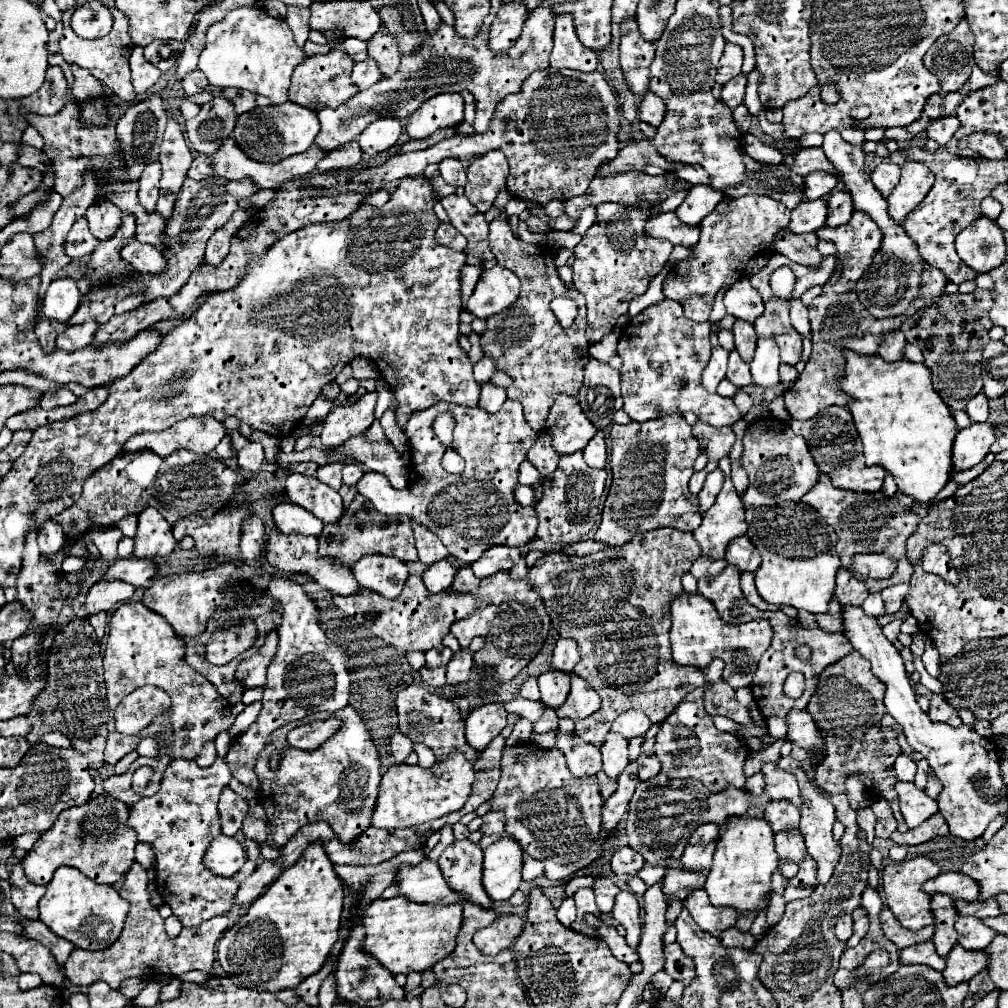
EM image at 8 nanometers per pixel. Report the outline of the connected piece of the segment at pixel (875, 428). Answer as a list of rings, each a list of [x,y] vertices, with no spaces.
[[[846,352],[846,370],[842,378],[842,390],[854,398],[848,406],[854,416],[856,430],[864,444],[864,456],[868,466],[882,466],[894,478],[906,496],[914,498],[920,504],[926,504],[936,498],[936,494],[946,486],[952,476],[952,442],[958,434],[956,422],[952,418],[950,408],[932,388],[932,372],[924,364],[914,364],[908,360],[900,362],[884,362],[880,356],[860,356],[854,352]]]

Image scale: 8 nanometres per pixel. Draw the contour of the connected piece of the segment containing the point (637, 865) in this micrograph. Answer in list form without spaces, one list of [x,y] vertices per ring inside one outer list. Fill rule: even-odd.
[[[620,846],[612,850],[610,866],[616,876],[630,876],[630,874],[636,874],[644,866],[644,858],[630,846]]]

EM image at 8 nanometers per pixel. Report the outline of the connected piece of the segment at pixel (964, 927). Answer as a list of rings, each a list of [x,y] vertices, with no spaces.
[[[960,916],[956,920],[956,930],[958,930],[958,944],[964,946],[966,950],[984,950],[996,936],[992,928],[988,928],[976,916]]]

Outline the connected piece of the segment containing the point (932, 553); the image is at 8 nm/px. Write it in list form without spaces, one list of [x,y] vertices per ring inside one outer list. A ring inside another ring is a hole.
[[[934,542],[930,544],[926,550],[924,550],[924,556],[922,556],[922,566],[924,570],[928,572],[934,572],[934,574],[940,574],[944,580],[956,584],[958,582],[958,572],[954,570],[948,554],[946,554],[946,548],[944,544],[940,542]]]

